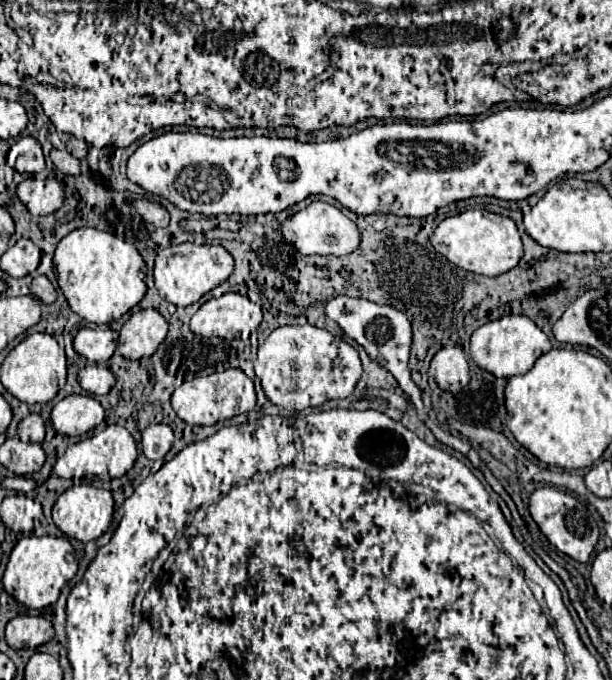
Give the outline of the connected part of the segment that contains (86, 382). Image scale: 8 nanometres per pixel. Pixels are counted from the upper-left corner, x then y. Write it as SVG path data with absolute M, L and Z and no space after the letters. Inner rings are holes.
M86 365L84 369L80 369L78 381L88 395L106 395L116 383L112 371L100 365Z

